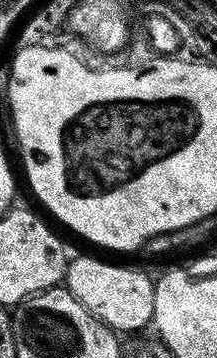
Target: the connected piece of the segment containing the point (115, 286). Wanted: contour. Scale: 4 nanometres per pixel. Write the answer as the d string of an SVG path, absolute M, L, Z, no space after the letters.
M72 256L67 263L65 288L88 309L103 325L114 329L116 334L135 333L152 324L155 319L155 281L147 278L139 269L130 269L127 265L114 265L111 261L102 261L99 257Z

